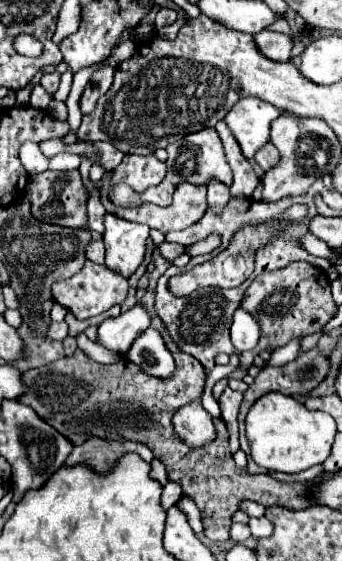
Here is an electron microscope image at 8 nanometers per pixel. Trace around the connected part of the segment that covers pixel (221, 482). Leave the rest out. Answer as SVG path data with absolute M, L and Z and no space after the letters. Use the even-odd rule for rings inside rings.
M77 349L71 357L63 357L59 361L53 361L45 367L37 367L37 369L29 369L27 373L23 373L23 381L27 383L27 393L19 399L25 405L29 405L41 419L45 419L53 429L57 429L63 437L67 437L73 445L81 445L85 443L89 437L101 437L101 439L109 439L109 441L139 441L145 443L153 453L155 459L159 459L165 467L167 467L167 477L175 483L181 485L183 495L187 495L189 499L195 501L197 509L201 511L201 521L203 521L203 533L211 539L211 541L227 541L229 539L229 521L235 515L235 511L239 511L239 505L243 501L255 501L261 503L263 507L285 507L285 509L305 509L311 507L307 491L313 483L279 483L269 475L251 475L245 469L239 469L233 461L233 455L229 451L229 433L227 427L221 419L215 419L215 429L217 429L217 437L215 441L193 449L187 443L183 443L175 431L173 431L173 413L191 403L197 395L203 393L205 387L205 369L201 369L201 363L197 363L197 359L193 359L193 355L187 355L183 351L175 353L175 371L171 377L153 377L147 375L145 371L141 371L139 367L135 367L135 363L131 363L129 359L117 359L111 365L101 365L91 361L81 349Z

